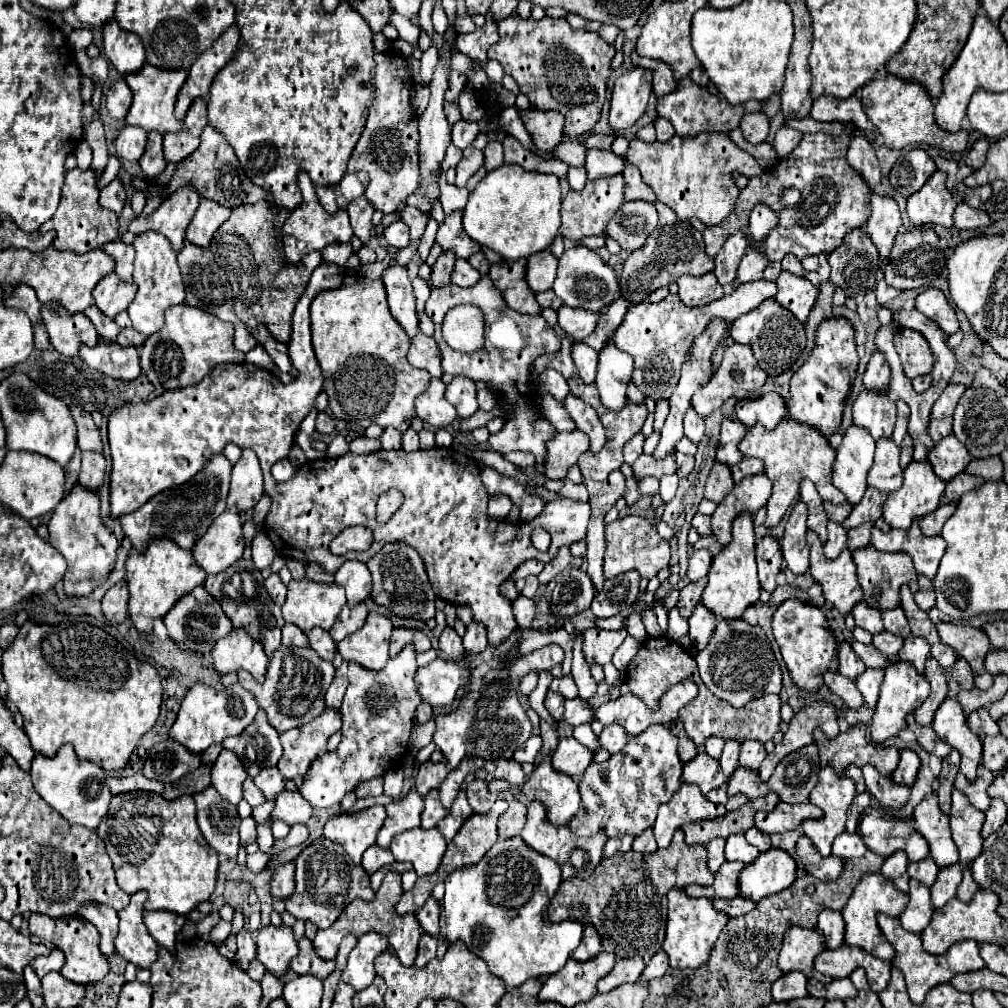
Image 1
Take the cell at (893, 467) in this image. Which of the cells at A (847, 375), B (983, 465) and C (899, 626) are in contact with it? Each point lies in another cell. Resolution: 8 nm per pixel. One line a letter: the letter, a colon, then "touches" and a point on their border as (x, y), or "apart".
A: apart
B: apart
C: apart

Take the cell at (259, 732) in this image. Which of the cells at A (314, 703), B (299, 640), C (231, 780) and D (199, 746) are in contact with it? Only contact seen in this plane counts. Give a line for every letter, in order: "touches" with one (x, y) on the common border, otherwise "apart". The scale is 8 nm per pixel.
A: touches (269, 722)
B: apart
C: touches (238, 758)
D: touches (243, 730)

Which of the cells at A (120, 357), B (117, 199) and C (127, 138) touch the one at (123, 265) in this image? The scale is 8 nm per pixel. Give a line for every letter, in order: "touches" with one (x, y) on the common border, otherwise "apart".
A: apart
B: apart
C: apart

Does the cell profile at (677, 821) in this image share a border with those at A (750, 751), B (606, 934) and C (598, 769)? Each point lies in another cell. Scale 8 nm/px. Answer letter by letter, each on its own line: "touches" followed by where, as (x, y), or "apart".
A: apart
B: touches (671, 840)
C: touches (665, 802)

